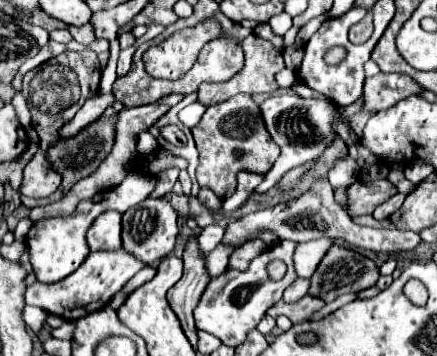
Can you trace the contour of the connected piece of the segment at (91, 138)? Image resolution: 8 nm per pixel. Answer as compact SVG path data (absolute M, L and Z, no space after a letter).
M101 117L101 119L97 119L93 125L89 125L89 127L83 129L81 133L77 133L75 137L61 139L57 145L53 145L53 147L49 149L49 153L47 153L47 159L51 161L53 169L55 169L57 173L61 173L61 177L63 177L61 187L59 187L53 195L45 197L45 199L27 199L27 197L21 195L21 203L23 203L27 209L33 209L33 207L37 207L37 205L45 205L45 203L59 201L59 197L67 195L69 189L71 189L79 179L91 175L91 173L99 167L99 163L105 159L105 155L109 155L109 151L111 151L111 147L113 147L113 141L115 141L115 121L117 121L117 117Z

